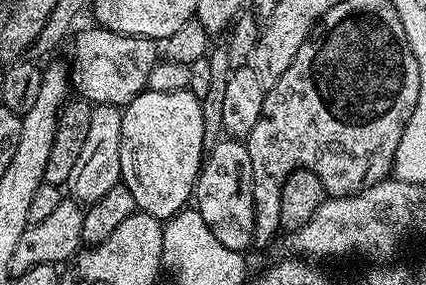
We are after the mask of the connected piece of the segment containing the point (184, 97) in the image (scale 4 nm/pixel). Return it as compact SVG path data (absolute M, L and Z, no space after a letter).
M144 90L122 109L121 118L121 182L133 194L136 209L166 222L188 207L195 190L195 179L203 167L205 149L203 106L200 97L185 92L152 92Z

